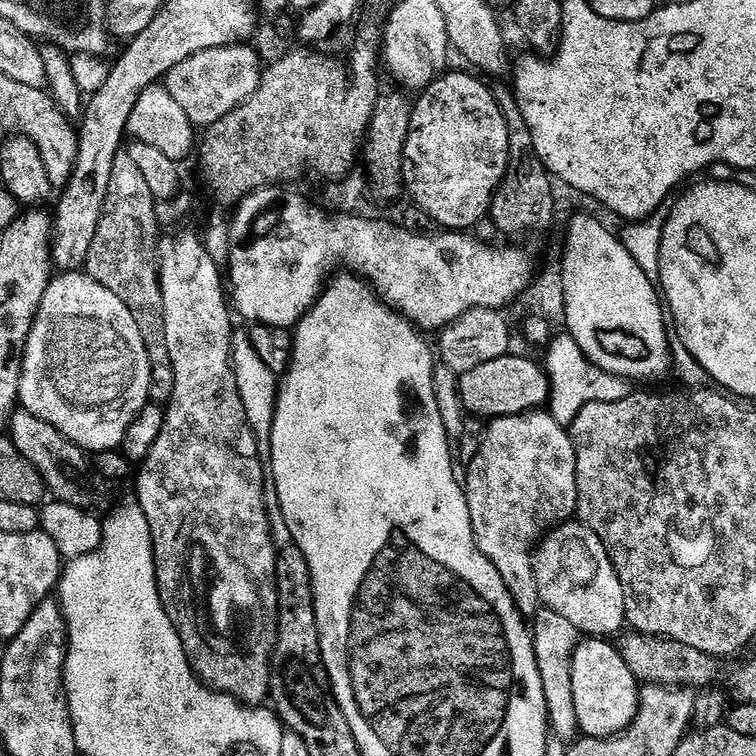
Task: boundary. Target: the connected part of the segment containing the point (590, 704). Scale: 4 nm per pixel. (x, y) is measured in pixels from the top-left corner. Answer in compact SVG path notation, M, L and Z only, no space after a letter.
M588 640L577 643L576 652L570 657L570 687L574 700L574 714L576 715L576 727L581 733L588 736L596 736L597 741L604 741L620 735L634 722L638 699L636 700L636 687L638 681L632 675L632 671L626 667L619 651L612 648L604 640Z

